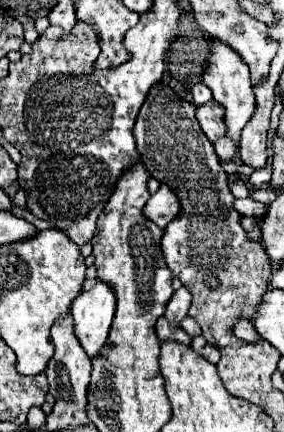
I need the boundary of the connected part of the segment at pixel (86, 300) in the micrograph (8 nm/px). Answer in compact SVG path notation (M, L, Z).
M100 280L92 290L82 292L80 298L76 298L76 302L72 304L74 334L90 360L98 358L102 354L102 348L108 346L106 340L114 310L116 298L112 294L112 288Z

